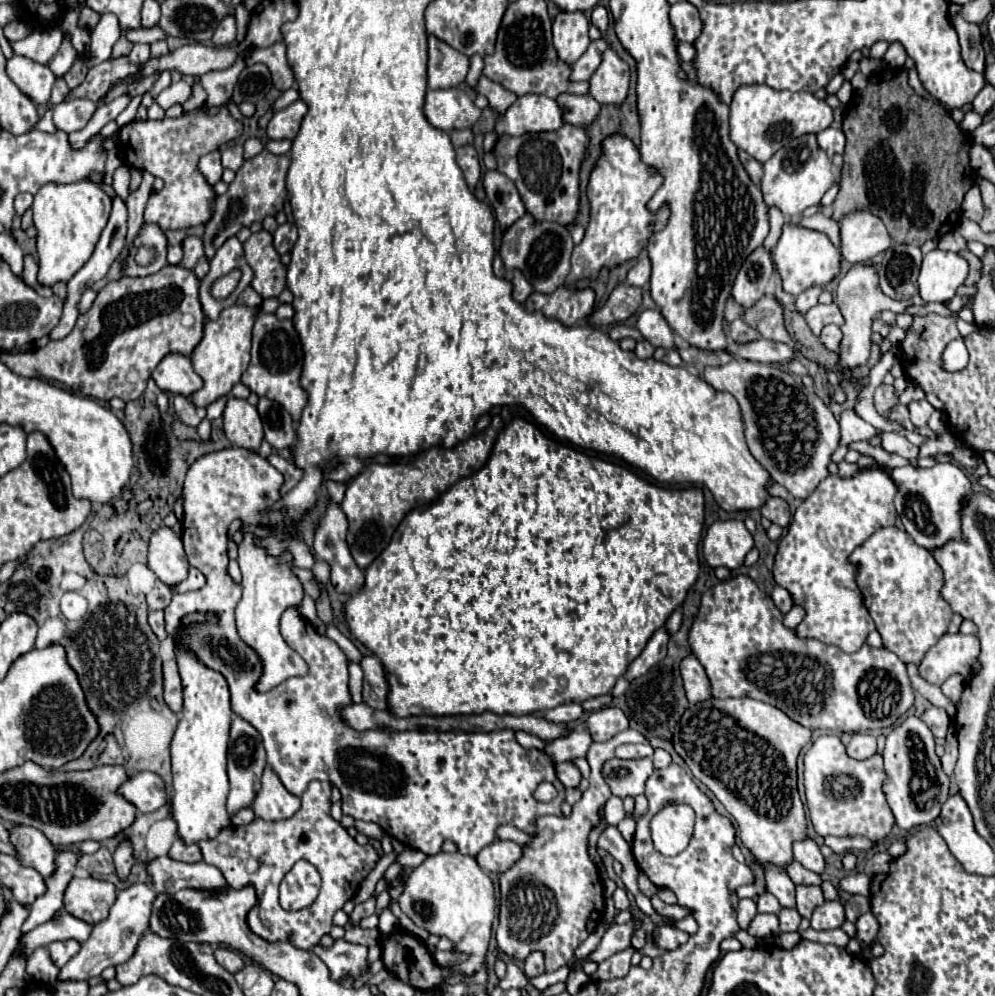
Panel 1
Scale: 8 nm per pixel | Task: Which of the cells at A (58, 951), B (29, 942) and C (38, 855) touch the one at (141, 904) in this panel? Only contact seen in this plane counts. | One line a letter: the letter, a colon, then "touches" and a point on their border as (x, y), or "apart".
A: touches (72, 957)
B: touches (88, 937)
C: apart

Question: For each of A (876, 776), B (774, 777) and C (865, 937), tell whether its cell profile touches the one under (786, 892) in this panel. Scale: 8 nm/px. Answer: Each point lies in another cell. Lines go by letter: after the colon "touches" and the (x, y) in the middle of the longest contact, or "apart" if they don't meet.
A: apart
B: touches (773, 865)
C: apart

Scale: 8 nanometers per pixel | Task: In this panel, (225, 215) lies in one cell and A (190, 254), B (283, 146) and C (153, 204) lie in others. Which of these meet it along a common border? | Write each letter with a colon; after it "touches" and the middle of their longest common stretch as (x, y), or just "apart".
A: touches (202, 246)
B: touches (276, 154)
C: touches (212, 211)

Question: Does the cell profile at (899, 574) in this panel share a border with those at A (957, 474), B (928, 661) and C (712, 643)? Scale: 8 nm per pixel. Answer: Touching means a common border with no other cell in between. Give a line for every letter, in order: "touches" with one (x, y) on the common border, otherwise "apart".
A: touches (914, 539)
B: touches (932, 646)
C: touches (895, 654)

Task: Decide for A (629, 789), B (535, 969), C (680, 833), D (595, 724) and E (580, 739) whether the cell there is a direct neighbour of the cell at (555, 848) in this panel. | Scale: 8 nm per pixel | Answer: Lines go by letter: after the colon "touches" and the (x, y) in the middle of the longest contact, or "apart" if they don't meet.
A: touches (605, 778)
B: touches (531, 952)
C: apart
D: touches (612, 737)
E: touches (588, 749)

